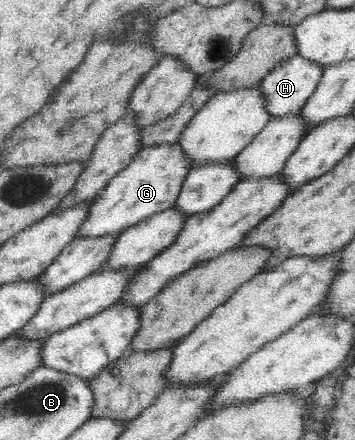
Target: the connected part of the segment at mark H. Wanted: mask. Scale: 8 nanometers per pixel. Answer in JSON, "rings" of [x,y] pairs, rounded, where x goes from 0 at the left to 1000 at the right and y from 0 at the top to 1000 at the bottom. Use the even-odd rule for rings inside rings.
{"rings":[[[839,125],[811,130],[808,136],[792,139],[721,193],[735,211],[749,257],[763,268],[837,261],[856,232],[885,211],[907,164],[907,152]]]}

